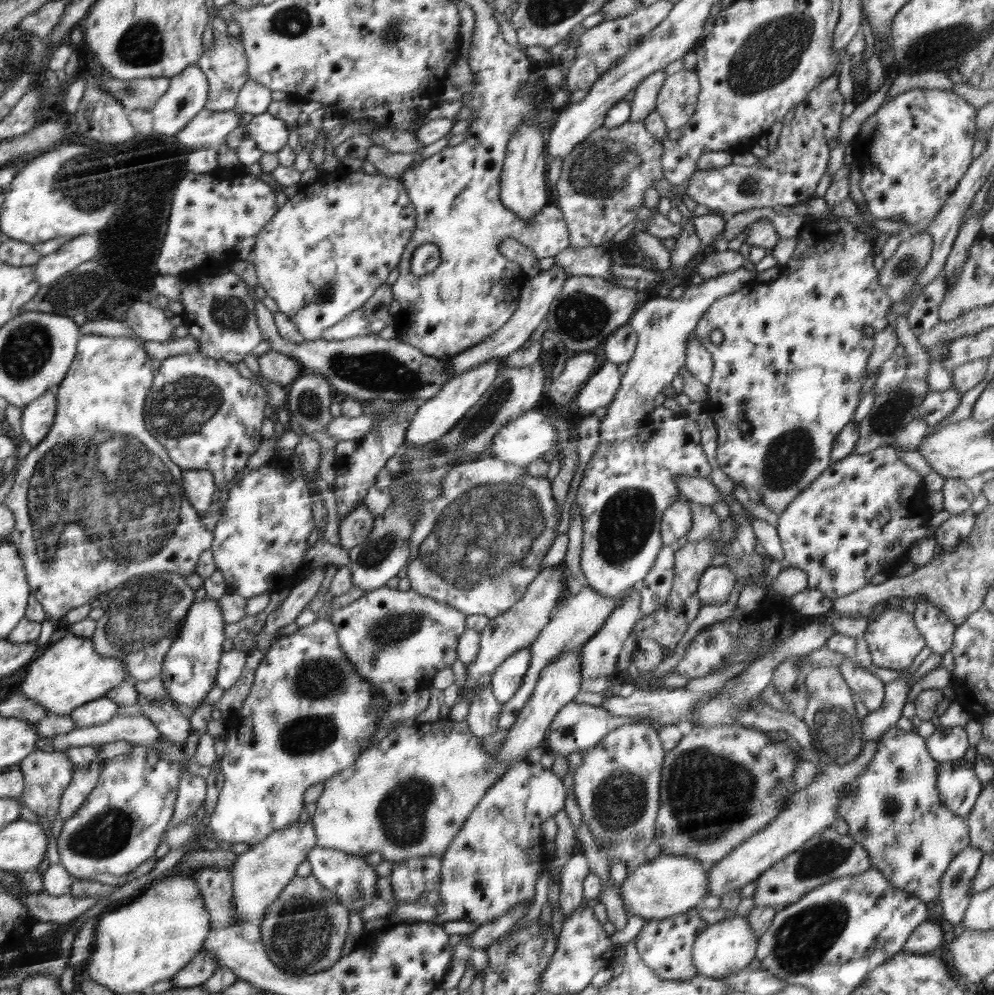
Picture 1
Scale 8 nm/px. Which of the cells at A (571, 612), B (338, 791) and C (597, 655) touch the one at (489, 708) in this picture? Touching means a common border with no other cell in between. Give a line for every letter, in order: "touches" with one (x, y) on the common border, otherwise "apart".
A: touches (498, 717)
B: touches (471, 730)
C: apart

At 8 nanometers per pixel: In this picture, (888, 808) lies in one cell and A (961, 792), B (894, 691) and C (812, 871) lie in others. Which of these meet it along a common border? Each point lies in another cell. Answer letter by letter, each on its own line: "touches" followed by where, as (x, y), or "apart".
A: touches (940, 797)
B: touches (885, 731)
C: touches (862, 846)

